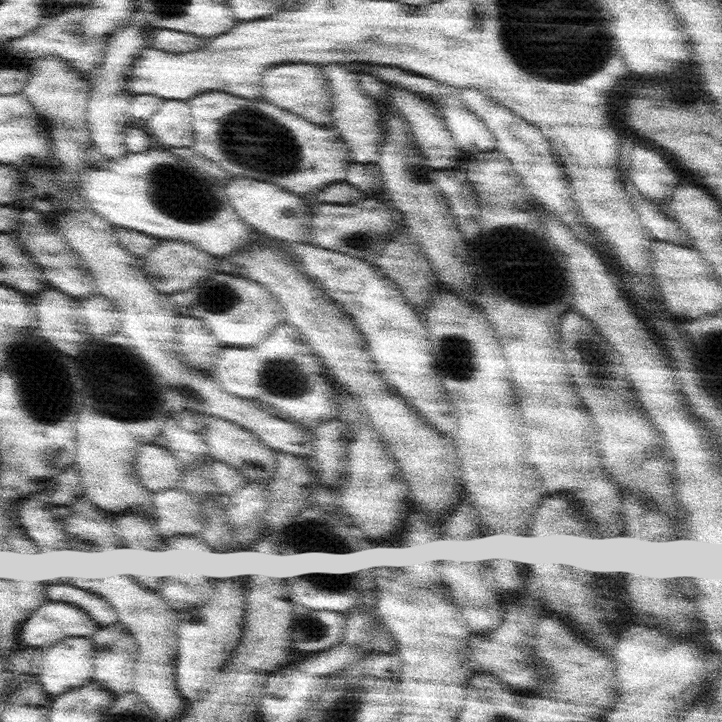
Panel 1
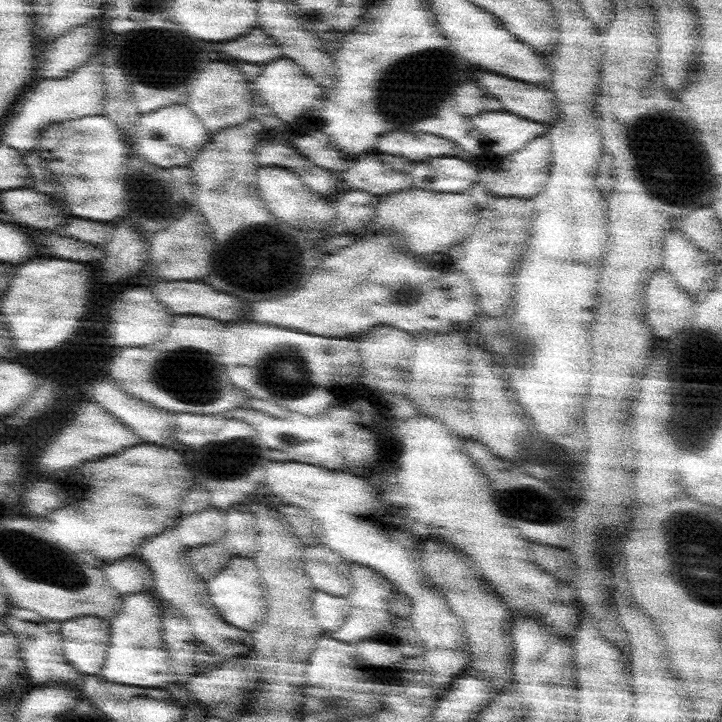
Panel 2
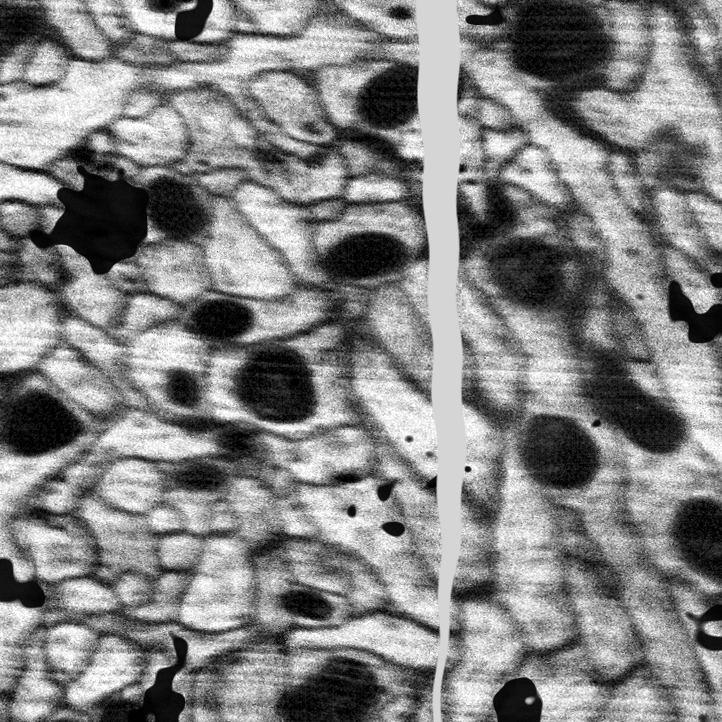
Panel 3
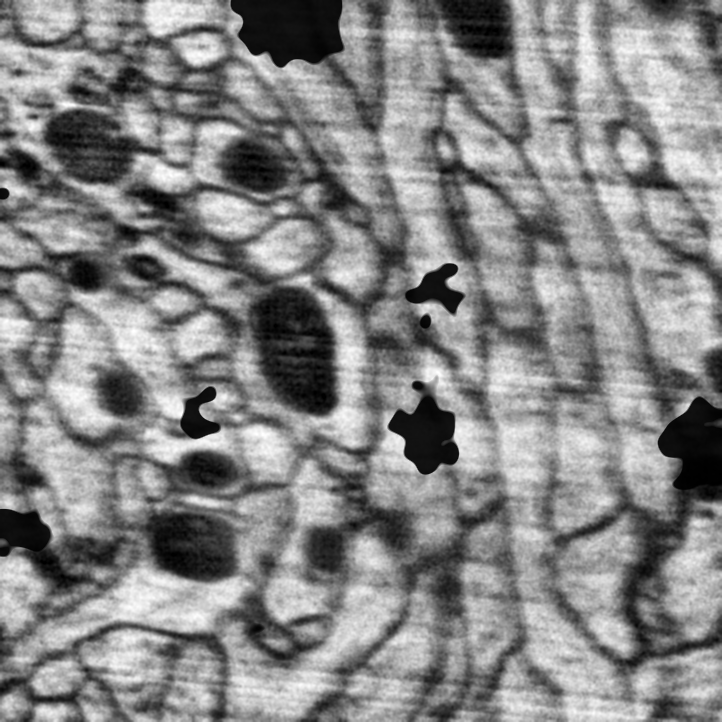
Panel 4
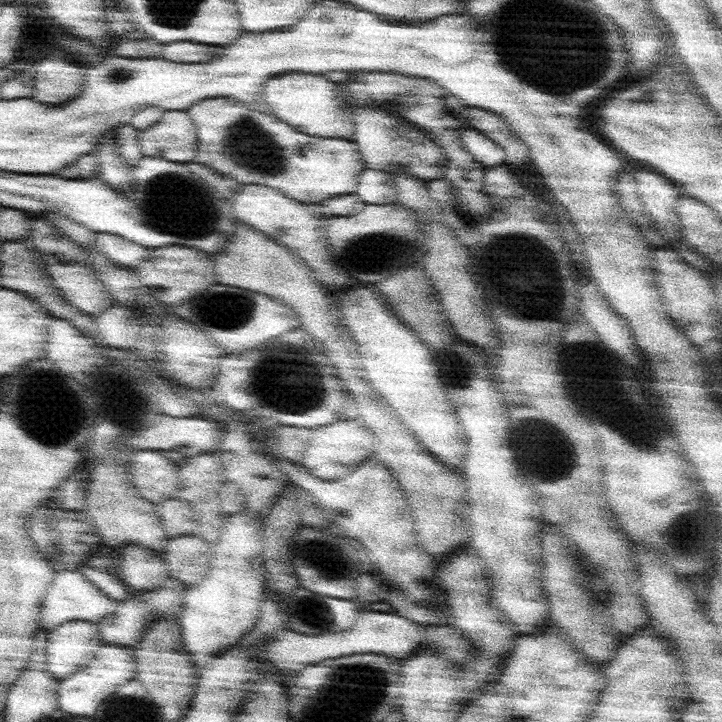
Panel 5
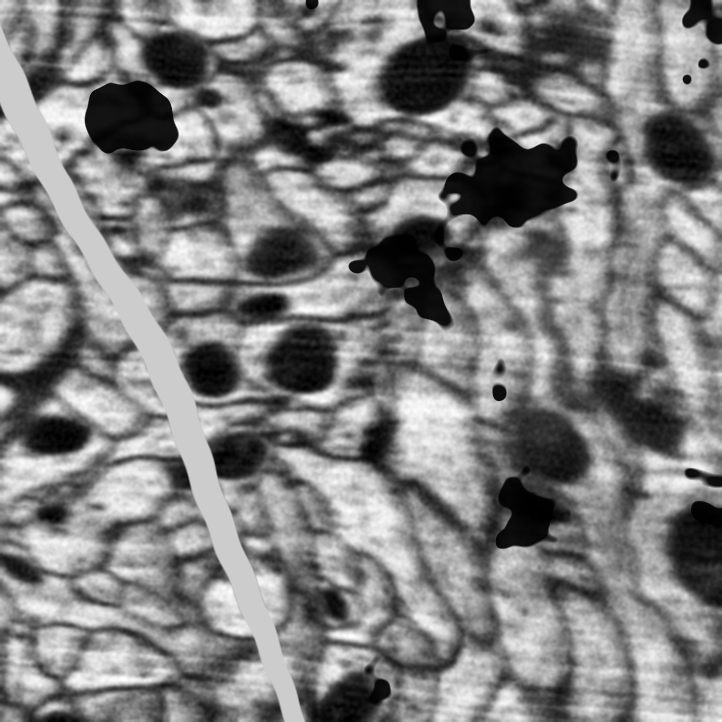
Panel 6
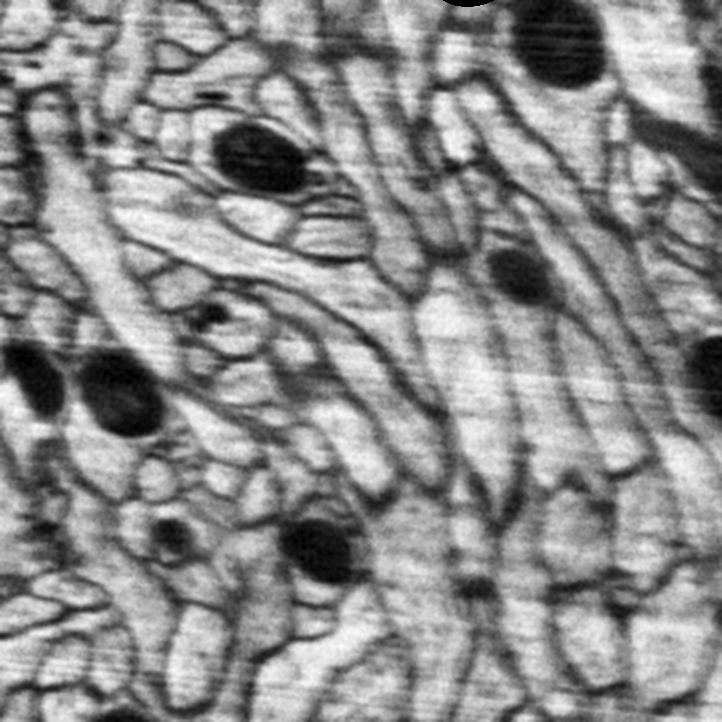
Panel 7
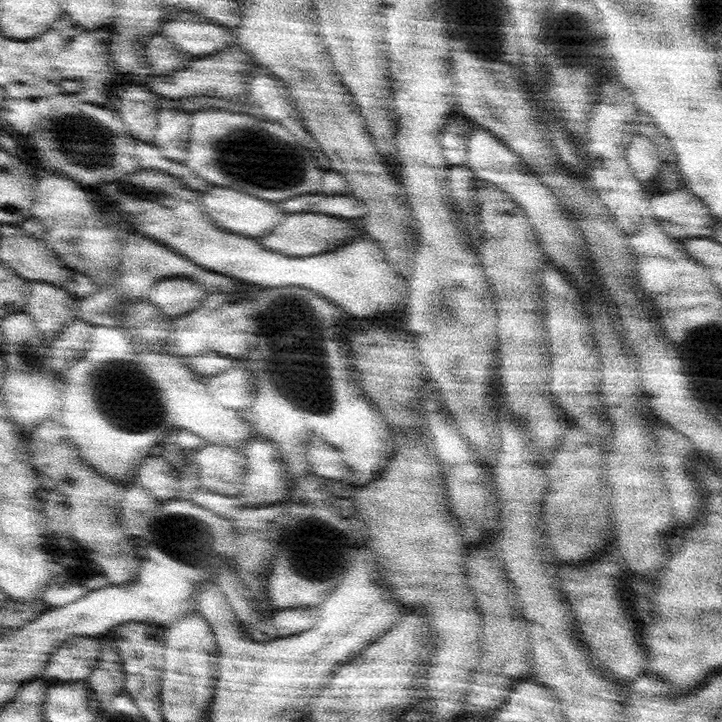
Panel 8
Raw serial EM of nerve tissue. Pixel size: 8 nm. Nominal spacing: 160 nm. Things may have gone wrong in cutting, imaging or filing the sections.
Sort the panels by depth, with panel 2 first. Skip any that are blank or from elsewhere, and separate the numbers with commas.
2, 6, 3, 5, 1, 7, 8, 4

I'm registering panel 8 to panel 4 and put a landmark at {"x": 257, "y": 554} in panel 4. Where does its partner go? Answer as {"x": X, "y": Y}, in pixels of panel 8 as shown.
{"x": 252, "y": 552}

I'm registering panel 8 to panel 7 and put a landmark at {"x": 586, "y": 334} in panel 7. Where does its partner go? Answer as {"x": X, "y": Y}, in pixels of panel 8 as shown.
{"x": 580, "y": 323}

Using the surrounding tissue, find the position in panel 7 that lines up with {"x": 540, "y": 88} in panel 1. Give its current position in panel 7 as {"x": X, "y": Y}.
{"x": 540, "y": 101}

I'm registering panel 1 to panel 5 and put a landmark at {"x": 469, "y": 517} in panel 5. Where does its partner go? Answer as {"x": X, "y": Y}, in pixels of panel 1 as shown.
{"x": 469, "y": 506}

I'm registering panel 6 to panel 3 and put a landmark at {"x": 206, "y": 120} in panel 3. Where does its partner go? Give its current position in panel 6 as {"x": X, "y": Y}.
{"x": 228, "y": 118}

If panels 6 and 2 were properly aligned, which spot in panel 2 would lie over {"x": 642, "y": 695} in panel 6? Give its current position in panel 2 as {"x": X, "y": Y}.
{"x": 637, "y": 692}

